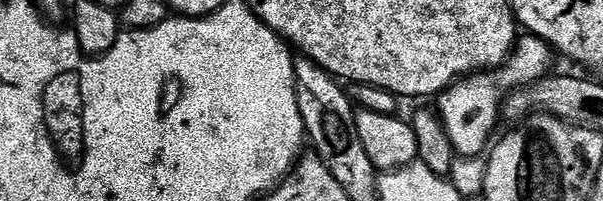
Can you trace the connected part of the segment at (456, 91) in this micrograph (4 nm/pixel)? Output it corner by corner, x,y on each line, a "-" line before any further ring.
523,36
515,43
510,58
502,66
490,71
470,75
466,80
456,81
442,94
438,95
437,113
445,132
451,141
456,155
471,158
483,149
488,149
492,141
491,133
495,130
495,121
501,118
501,103
504,101
505,92
516,88
529,86
540,78
548,77
553,51
541,38

